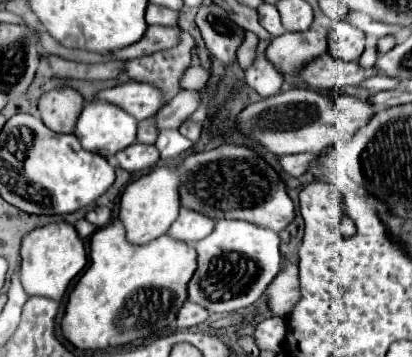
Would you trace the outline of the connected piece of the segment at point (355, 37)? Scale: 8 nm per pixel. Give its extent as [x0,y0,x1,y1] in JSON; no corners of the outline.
[329,20,365,62]

